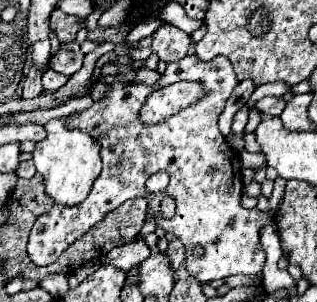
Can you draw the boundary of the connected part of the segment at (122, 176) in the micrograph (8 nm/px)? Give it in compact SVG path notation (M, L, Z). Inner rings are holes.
M187 55L177 63L169 63L157 85L165 87L177 81L201 81L205 89L203 101L199 101L199 109L183 109L163 123L147 125L139 119L143 99L147 99L147 95L153 91L153 87L141 83L115 83L111 85L109 95L101 101L95 101L91 109L71 115L69 125L75 125L87 133L91 131L91 135L99 139L103 171L83 203L73 207L53 205L49 213L35 221L27 245L29 259L35 265L55 263L73 241L83 237L111 209L119 207L127 199L143 195L149 199L149 211L153 211L157 225L185 243L187 269L201 283L225 279L229 275L253 275L263 271L265 253L261 251L259 235L261 227L273 221L273 213L263 213L259 209L247 211L241 207L241 163L217 127L217 119L225 107L225 101L239 85L233 65L223 57L199 61L197 55ZM159 171L167 171L171 175L167 189L157 195L147 195L145 181ZM165 197L175 199L175 215L171 219L161 215L161 201ZM197 245L203 247L201 257L193 255Z

